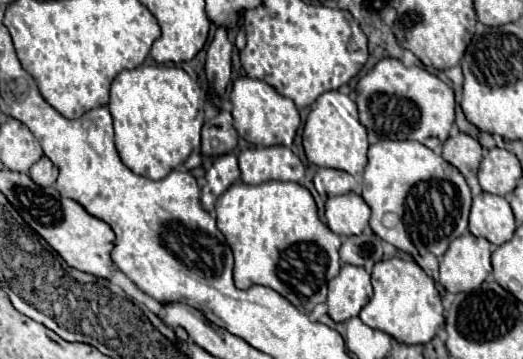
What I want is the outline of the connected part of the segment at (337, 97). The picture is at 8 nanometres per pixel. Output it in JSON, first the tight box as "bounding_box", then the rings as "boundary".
{"bounding_box":[302,91,368,175],"boundary":[[[326,91],[316,99],[306,119],[302,141],[308,161],[312,161],[318,167],[342,169],[350,175],[360,175],[366,167],[366,153],[368,153],[366,127],[358,119],[355,101],[340,91]]]}

